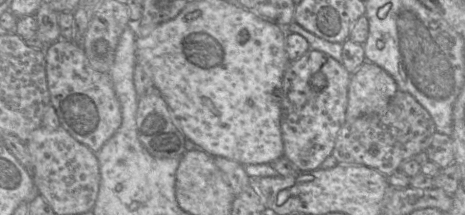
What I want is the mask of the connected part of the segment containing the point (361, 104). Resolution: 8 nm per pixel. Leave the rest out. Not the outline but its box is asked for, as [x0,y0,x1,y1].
[346,61,398,121]

